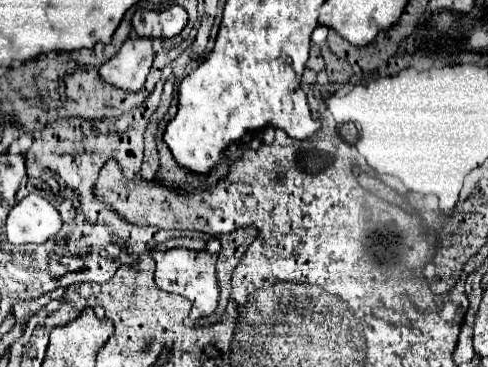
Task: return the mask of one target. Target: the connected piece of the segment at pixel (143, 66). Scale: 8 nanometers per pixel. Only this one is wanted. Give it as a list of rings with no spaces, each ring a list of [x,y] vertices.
[[[129,37],[117,55],[105,61],[99,75],[125,91],[139,91],[149,75],[153,63],[153,49],[147,37]]]

